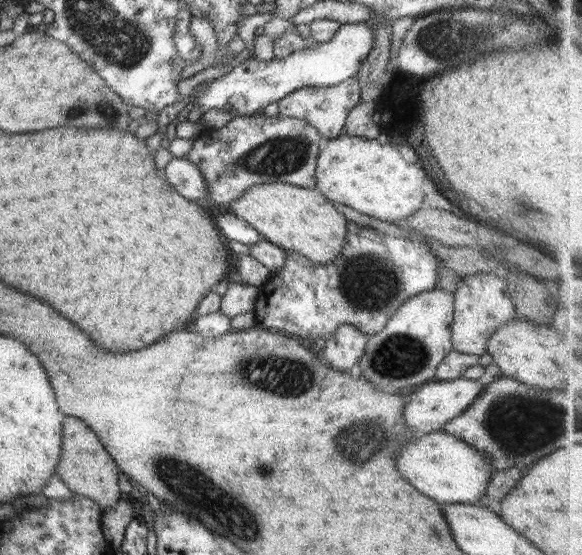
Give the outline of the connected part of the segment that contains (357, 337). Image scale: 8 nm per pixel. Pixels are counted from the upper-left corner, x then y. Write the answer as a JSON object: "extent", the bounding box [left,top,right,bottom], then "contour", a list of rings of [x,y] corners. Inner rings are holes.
{"extent":[322,324,368,371],"contour":[[[342,324],[326,339],[322,351],[322,363],[334,367],[336,371],[350,371],[364,355],[368,336],[350,324]]]}

